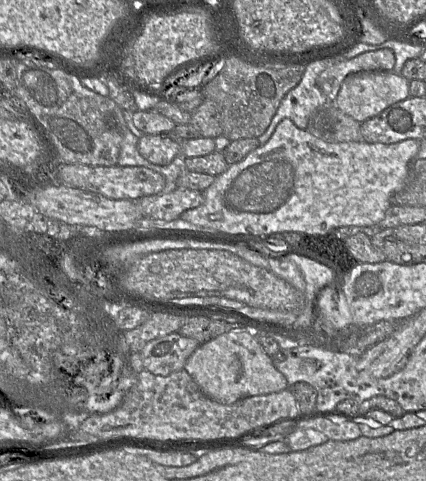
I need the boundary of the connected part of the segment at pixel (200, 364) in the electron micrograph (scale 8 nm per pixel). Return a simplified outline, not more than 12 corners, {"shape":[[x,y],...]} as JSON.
{"shape":[[232,330],[184,369],[210,400],[288,389],[256,337]]}

